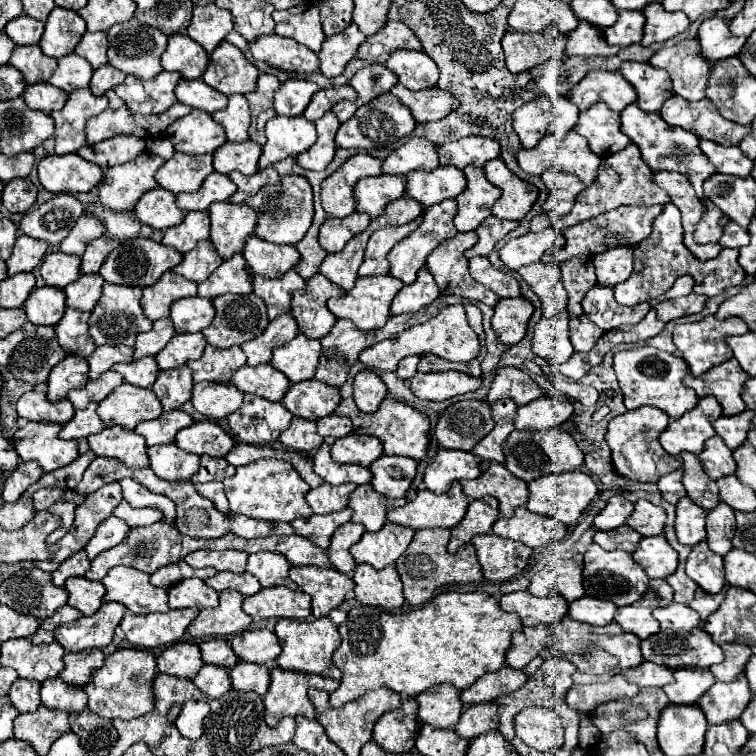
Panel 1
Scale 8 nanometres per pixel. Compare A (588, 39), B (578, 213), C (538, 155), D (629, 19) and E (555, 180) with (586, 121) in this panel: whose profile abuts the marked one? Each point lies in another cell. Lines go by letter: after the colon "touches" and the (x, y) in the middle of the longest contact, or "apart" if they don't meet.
A: apart
B: touches (616, 151)
C: touches (587, 143)
D: apart
E: apart

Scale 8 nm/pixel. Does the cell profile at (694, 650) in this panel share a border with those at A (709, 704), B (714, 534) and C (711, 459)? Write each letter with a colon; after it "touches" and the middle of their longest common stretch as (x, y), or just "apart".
A: apart
B: apart
C: apart

